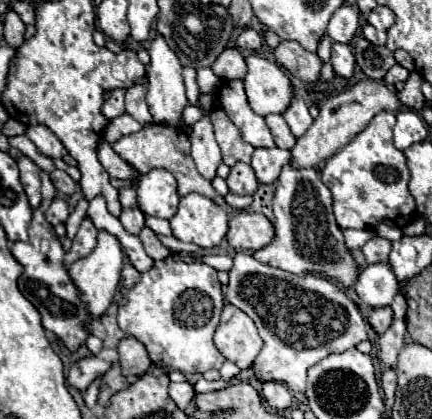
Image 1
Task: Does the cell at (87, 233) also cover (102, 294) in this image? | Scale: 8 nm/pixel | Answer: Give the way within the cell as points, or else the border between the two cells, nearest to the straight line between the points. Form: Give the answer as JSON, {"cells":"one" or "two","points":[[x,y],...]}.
{"cells":"two","points":[[68,270],[69,267],[73,266],[73,263],[76,263],[79,259],[84,259],[97,247],[99,230]]}

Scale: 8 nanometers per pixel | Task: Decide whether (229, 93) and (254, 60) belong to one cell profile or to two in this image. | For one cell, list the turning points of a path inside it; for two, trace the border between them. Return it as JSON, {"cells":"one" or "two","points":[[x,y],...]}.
{"cells":"two","points":[[243,80],[251,109],[265,118]]}

